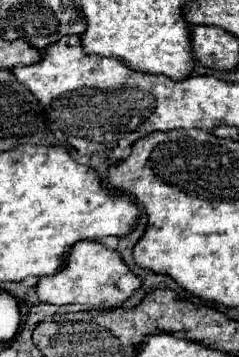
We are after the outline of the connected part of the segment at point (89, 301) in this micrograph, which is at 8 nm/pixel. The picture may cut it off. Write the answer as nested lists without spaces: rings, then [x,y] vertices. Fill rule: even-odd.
[[[80,241],[72,247],[68,265],[54,277],[42,277],[36,287],[36,293],[42,303],[82,303],[90,307],[118,307],[124,301],[128,301],[140,285],[142,279],[130,271],[130,267],[114,249],[108,249],[98,241]]]

